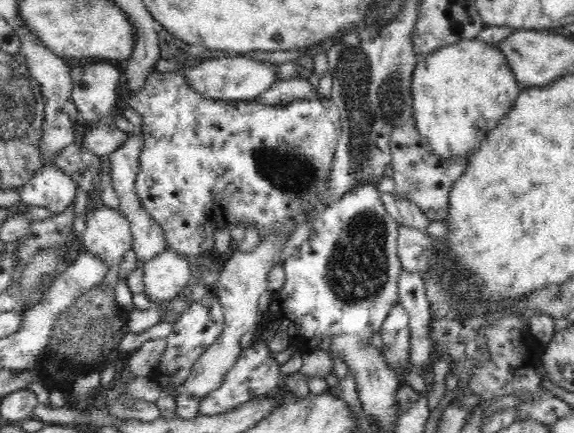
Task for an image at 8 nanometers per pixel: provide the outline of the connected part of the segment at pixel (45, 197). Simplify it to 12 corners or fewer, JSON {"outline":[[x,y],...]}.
{"outline":[[42,166],[22,187],[24,206],[63,213],[79,185],[58,166]]}

